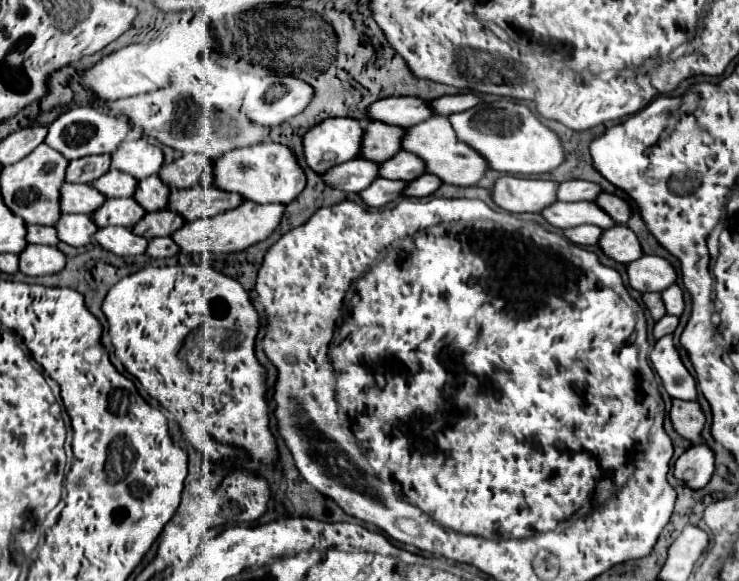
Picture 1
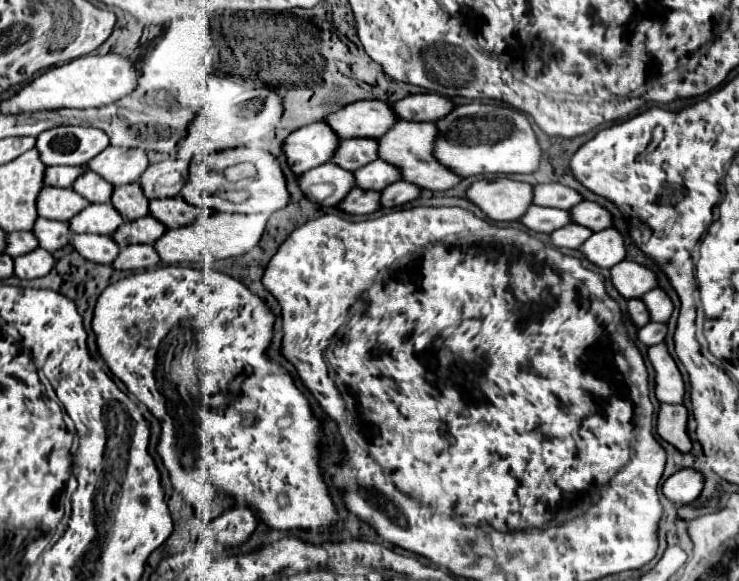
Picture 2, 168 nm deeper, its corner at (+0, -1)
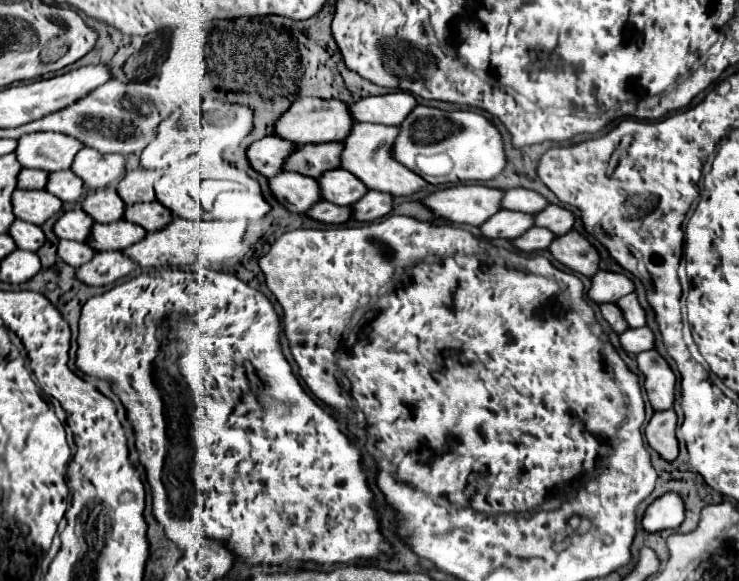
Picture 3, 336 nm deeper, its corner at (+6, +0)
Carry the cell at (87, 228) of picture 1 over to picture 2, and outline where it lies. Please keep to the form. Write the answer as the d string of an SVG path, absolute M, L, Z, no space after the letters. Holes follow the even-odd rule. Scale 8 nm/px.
M36 219L32 233L38 239L38 247L42 247L50 253L64 247L66 243L70 243L70 237L72 237L66 223L50 221L50 219Z

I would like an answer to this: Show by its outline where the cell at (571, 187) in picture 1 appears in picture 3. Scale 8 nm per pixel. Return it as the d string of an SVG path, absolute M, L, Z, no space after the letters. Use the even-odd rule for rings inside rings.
M514 188L514 190L506 190L506 196L502 200L502 206L506 210L538 212L538 210L544 210L548 206L548 200L542 194L538 194L538 192Z

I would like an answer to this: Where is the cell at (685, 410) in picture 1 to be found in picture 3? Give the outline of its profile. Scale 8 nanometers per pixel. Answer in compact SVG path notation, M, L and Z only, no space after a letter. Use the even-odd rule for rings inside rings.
M660 410L654 412L652 420L648 422L644 434L648 444L666 460L674 460L680 452L678 438L676 438L678 416L674 410Z

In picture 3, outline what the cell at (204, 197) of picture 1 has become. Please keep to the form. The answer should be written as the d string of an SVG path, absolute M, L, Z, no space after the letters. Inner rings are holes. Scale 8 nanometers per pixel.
M150 202L128 206L124 218L146 228L148 232L156 232L168 226L174 220L174 214L170 214L170 210L166 210L166 206L162 206L160 202Z

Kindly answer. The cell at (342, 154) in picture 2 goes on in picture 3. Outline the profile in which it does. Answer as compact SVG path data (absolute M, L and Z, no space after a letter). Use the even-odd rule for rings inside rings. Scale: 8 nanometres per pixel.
M342 142L304 144L286 160L284 170L294 170L312 178L320 178L320 174L340 168L338 154L342 154Z

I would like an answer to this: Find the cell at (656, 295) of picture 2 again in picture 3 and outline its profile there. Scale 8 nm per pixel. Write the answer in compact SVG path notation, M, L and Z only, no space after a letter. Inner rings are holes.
M628 294L628 296L620 298L616 304L620 306L620 310L622 310L626 322L630 324L630 328L646 326L646 312L644 312L644 308L640 306L636 294Z

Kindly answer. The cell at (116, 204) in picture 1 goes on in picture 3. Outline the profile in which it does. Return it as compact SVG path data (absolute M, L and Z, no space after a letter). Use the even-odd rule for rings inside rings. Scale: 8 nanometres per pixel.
M74 208L74 210L66 210L58 218L58 222L54 224L54 232L58 238L86 242L94 224L96 224L94 218L88 218L88 214L82 208Z

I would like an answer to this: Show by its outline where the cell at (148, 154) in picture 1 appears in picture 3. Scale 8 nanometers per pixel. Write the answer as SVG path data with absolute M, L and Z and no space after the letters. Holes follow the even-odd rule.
M82 148L72 164L72 170L84 180L90 190L106 188L122 180L126 172L124 154L102 154L94 148Z

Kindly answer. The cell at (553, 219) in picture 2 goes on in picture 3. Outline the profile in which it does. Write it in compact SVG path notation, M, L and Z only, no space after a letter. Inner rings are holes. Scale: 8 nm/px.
M500 210L482 224L482 236L486 238L518 238L522 232L530 230L534 226L534 214L522 214L514 210Z

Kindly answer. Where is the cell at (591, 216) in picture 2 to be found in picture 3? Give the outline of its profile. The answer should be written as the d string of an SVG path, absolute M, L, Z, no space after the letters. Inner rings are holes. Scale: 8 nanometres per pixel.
M550 204L546 210L536 214L536 226L544 226L558 236L570 232L574 228L574 224L576 224L576 216L570 210L566 210L564 206Z

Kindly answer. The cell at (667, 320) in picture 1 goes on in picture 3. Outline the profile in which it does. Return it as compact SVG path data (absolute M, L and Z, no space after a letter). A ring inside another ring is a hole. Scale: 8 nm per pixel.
M648 326L644 328L638 328L638 330L626 330L622 336L620 336L620 342L622 342L622 348L626 352L632 352L632 354L638 354L638 352L644 352L644 350L650 350L654 348L654 334Z

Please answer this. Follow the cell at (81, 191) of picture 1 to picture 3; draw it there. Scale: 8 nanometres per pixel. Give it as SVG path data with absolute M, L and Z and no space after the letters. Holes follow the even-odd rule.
M14 190L12 204L16 218L24 222L34 222L38 226L58 214L64 206L64 202L48 190Z

